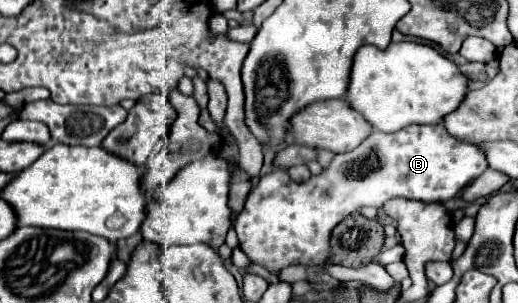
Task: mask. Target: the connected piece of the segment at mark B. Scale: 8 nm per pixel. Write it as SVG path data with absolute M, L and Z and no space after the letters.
M407 125L397 133L373 131L357 149L335 155L327 169L303 183L295 183L287 171L259 177L233 227L247 257L273 273L295 263L325 265L329 233L359 207L379 209L391 197L447 201L487 167L481 147L449 137L443 125Z

